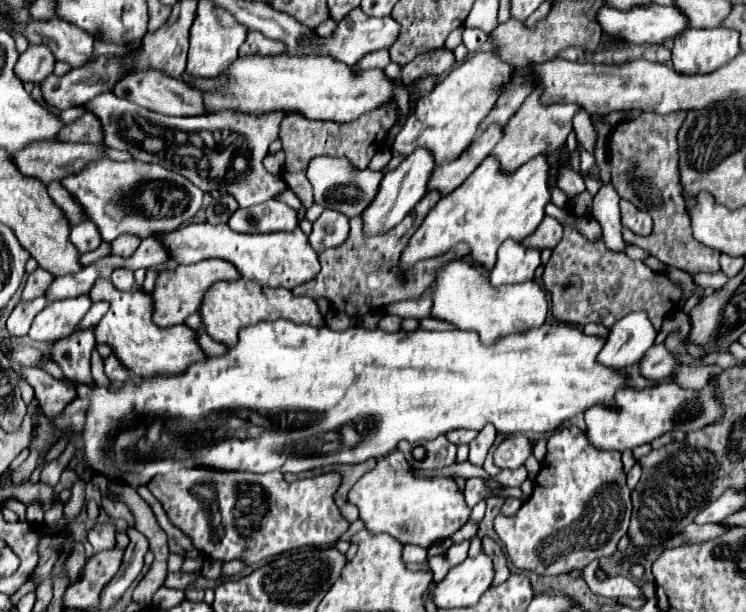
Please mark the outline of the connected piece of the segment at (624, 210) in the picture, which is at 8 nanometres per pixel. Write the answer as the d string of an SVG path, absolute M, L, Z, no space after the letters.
M620 199L620 213L622 213L622 225L640 233L640 235L648 235L652 231L652 217L638 209L632 201Z

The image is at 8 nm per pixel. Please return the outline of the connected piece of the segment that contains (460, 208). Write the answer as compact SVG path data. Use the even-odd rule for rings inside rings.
M488 155L456 191L440 197L440 201L430 209L402 251L400 265L416 265L418 261L444 255L458 243L466 243L470 247L472 261L486 271L492 271L498 247L506 239L520 243L524 237L536 231L544 219L544 207L548 201L548 163L544 155L530 159L510 175L500 173L496 157Z

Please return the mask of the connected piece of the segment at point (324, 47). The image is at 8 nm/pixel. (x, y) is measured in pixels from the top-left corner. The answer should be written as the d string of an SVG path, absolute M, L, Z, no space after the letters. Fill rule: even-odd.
M356 7L338 23L338 29L334 31L332 37L320 39L320 43L314 47L314 51L318 51L320 55L332 55L334 59L340 59L342 63L354 65L364 55L368 55L372 51L390 49L392 43L398 39L398 33L400 33L400 23L396 19L392 19L390 15L386 15L386 17L368 17L360 7Z

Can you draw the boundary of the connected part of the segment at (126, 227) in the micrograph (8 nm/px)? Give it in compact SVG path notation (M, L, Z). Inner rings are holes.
M98 159L92 167L80 171L80 175L62 179L62 185L78 199L78 203L82 203L106 243L122 233L134 233L144 239L160 231L174 231L200 211L204 199L204 191L180 173L144 161L120 163Z

